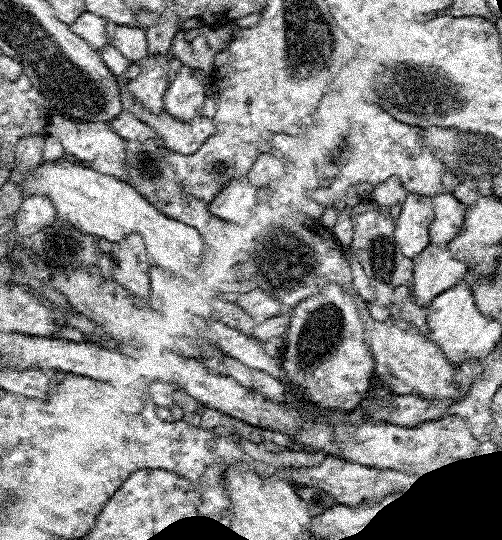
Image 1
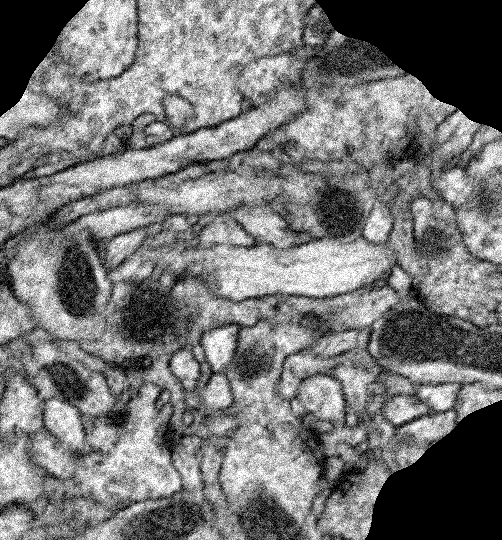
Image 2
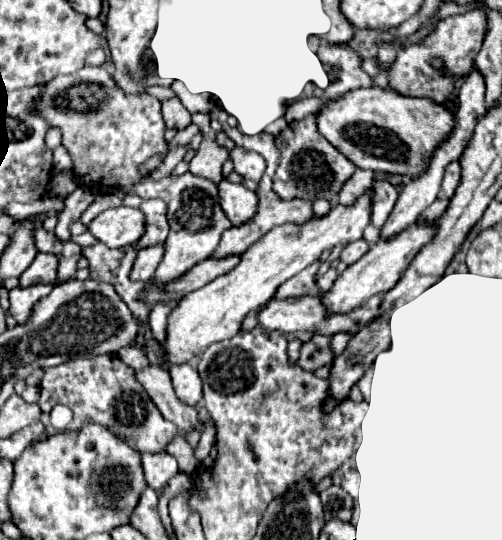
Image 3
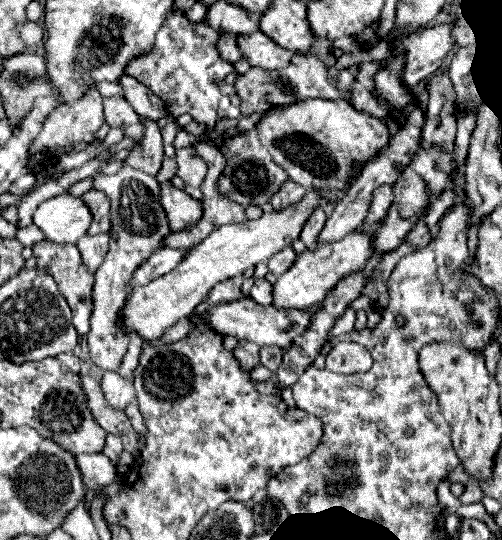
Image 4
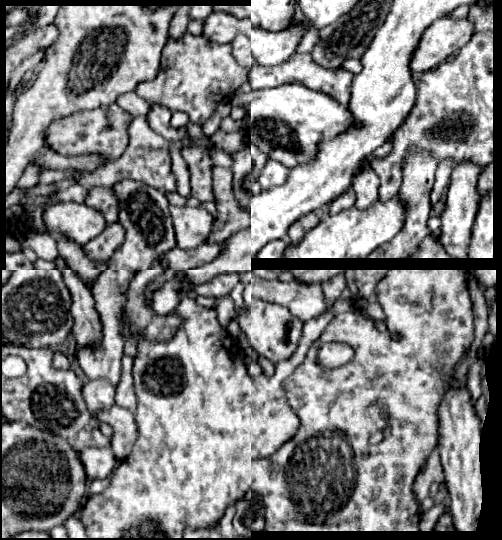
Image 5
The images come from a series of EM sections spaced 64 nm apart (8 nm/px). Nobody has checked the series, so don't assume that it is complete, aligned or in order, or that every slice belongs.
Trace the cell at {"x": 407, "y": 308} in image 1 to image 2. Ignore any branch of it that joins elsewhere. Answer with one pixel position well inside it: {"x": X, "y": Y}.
{"x": 0, "y": 360}

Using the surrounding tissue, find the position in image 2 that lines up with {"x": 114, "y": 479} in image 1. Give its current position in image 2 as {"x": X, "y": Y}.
{"x": 146, "y": 40}

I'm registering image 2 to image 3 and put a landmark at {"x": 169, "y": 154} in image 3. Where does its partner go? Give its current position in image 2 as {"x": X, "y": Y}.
{"x": 239, "y": 426}

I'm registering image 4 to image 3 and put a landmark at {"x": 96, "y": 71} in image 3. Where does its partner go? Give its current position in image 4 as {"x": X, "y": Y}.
{"x": 38, "y": 55}

